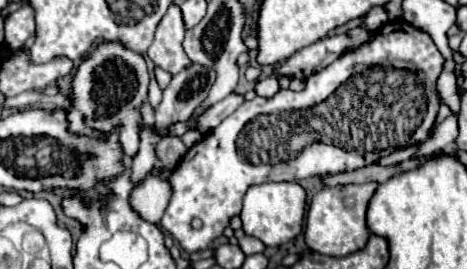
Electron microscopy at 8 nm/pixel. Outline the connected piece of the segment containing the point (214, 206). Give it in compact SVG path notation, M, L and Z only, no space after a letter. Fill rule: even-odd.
M394 20L394 22L388 22L386 26L382 26L372 36L372 40L360 44L354 50L344 52L340 58L336 58L322 72L312 74L306 82L306 90L302 90L302 92L280 90L270 100L256 96L254 100L244 102L234 114L230 114L226 120L222 120L222 124L218 128L214 128L208 136L204 136L200 140L200 144L190 148L190 156L186 154L184 160L176 166L176 170L170 176L170 186L172 186L174 194L172 194L172 200L170 200L162 220L160 220L160 226L166 232L170 232L174 236L174 240L186 252L198 252L198 250L210 248L212 240L218 238L222 234L222 230L228 226L228 220L232 216L240 214L242 198L246 194L246 188L252 184L282 182L282 180L292 182L292 180L310 178L310 176L354 171L376 162L382 156L388 156L394 150L408 148L410 144L428 142L432 136L432 126L438 116L438 108L440 108L440 96L436 90L436 82L442 74L444 62L446 62L444 56L440 54L440 50L436 48L436 44L432 42L432 38L426 32L412 28L404 20ZM362 68L368 68L368 72L364 72L364 76L352 76L354 72L358 72ZM298 112L304 112L304 118L300 122L296 122ZM192 218L200 218L204 222L200 230L192 228L192 224L190 224Z

